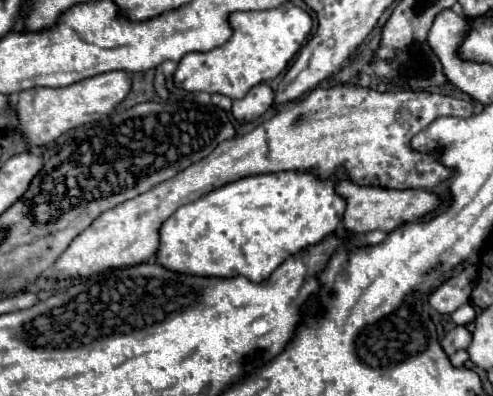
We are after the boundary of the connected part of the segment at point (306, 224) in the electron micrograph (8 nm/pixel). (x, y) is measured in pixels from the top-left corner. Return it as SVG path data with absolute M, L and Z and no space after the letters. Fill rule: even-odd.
M304 170L246 176L222 188L216 188L200 200L180 206L162 224L158 262L162 266L168 266L168 270L180 270L182 274L204 274L220 278L242 274L252 282L262 282L288 256L320 242L326 234L336 230L346 210L346 200L336 194L336 184L338 182L332 178L320 178L314 170Z

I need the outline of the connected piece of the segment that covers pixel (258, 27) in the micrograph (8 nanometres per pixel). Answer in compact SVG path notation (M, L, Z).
M280 6L280 8L272 8L272 10L256 10L256 12L234 12L230 16L230 24L232 24L232 38L210 50L210 52L194 52L194 54L186 54L184 56L184 64L182 60L178 62L178 70L174 74L174 84L178 88L184 88L188 92L218 92L224 94L228 98L244 98L244 94L256 86L262 84L266 80L276 78L282 70L286 70L288 62L296 56L296 52L306 44L310 30L312 30L312 18L306 10L298 8L298 6Z

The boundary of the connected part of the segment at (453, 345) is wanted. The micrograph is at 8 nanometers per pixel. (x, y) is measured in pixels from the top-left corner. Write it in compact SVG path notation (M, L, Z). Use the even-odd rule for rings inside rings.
M454 326L442 340L442 348L446 354L454 354L460 348L468 348L472 342L472 334L464 326Z

